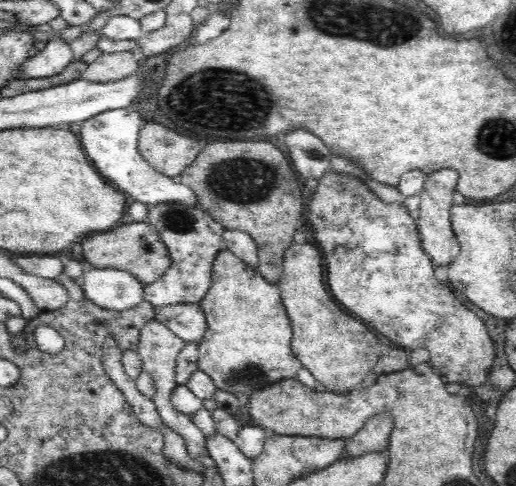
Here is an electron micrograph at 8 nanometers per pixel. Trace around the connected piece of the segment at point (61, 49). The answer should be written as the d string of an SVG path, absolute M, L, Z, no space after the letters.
M53 38L38 55L29 57L21 68L21 77L45 78L59 74L72 60L72 50L69 44Z

